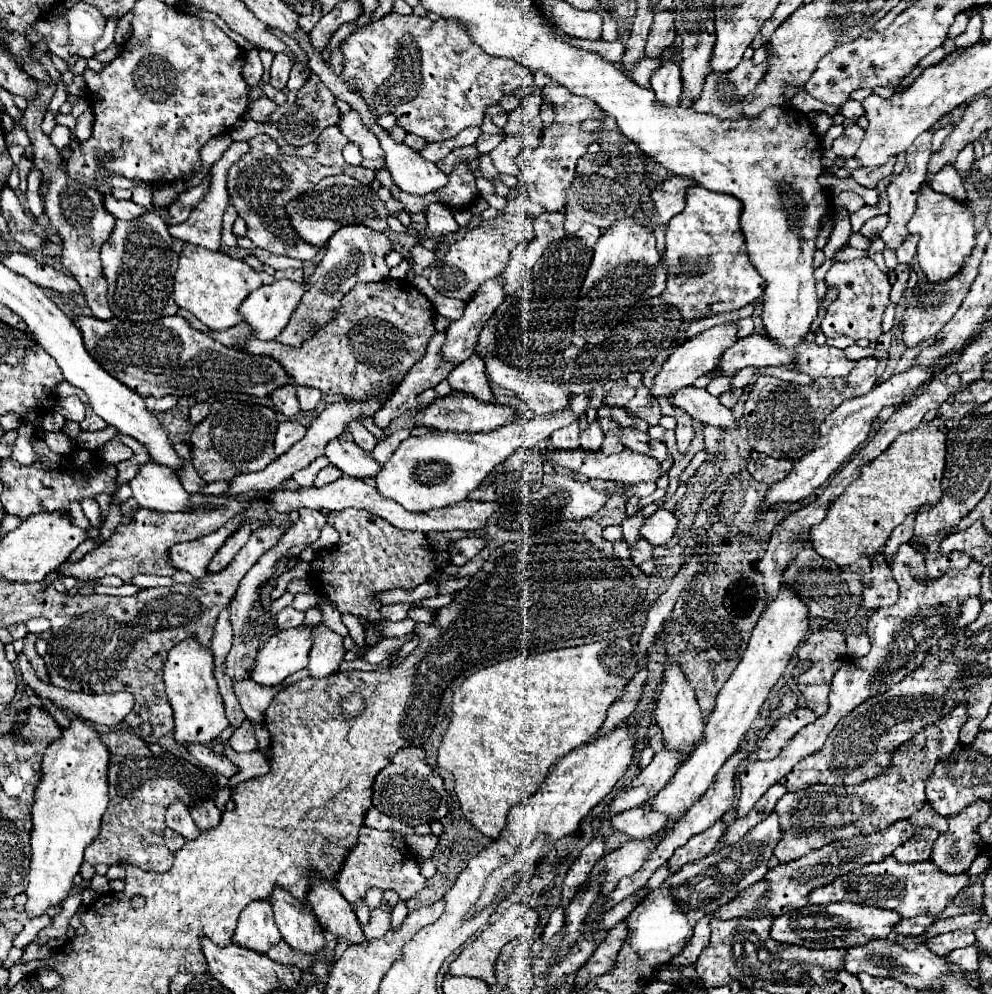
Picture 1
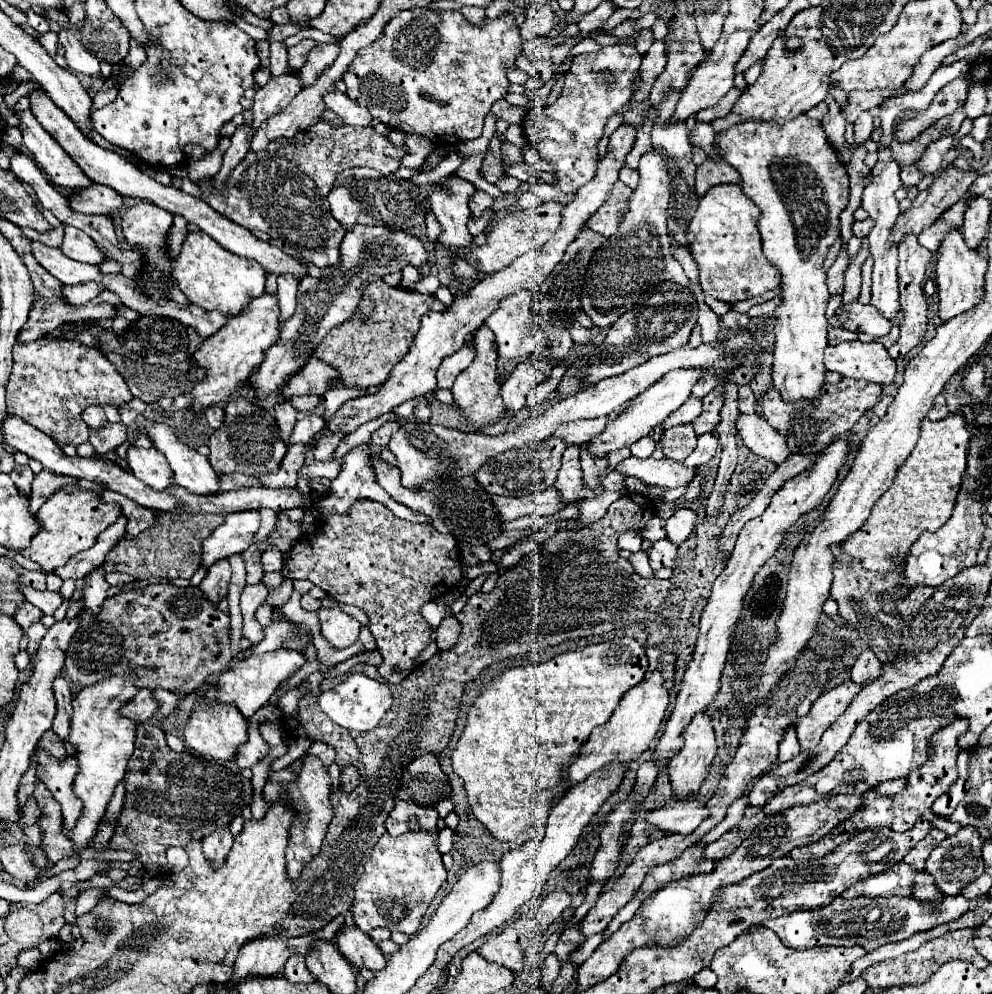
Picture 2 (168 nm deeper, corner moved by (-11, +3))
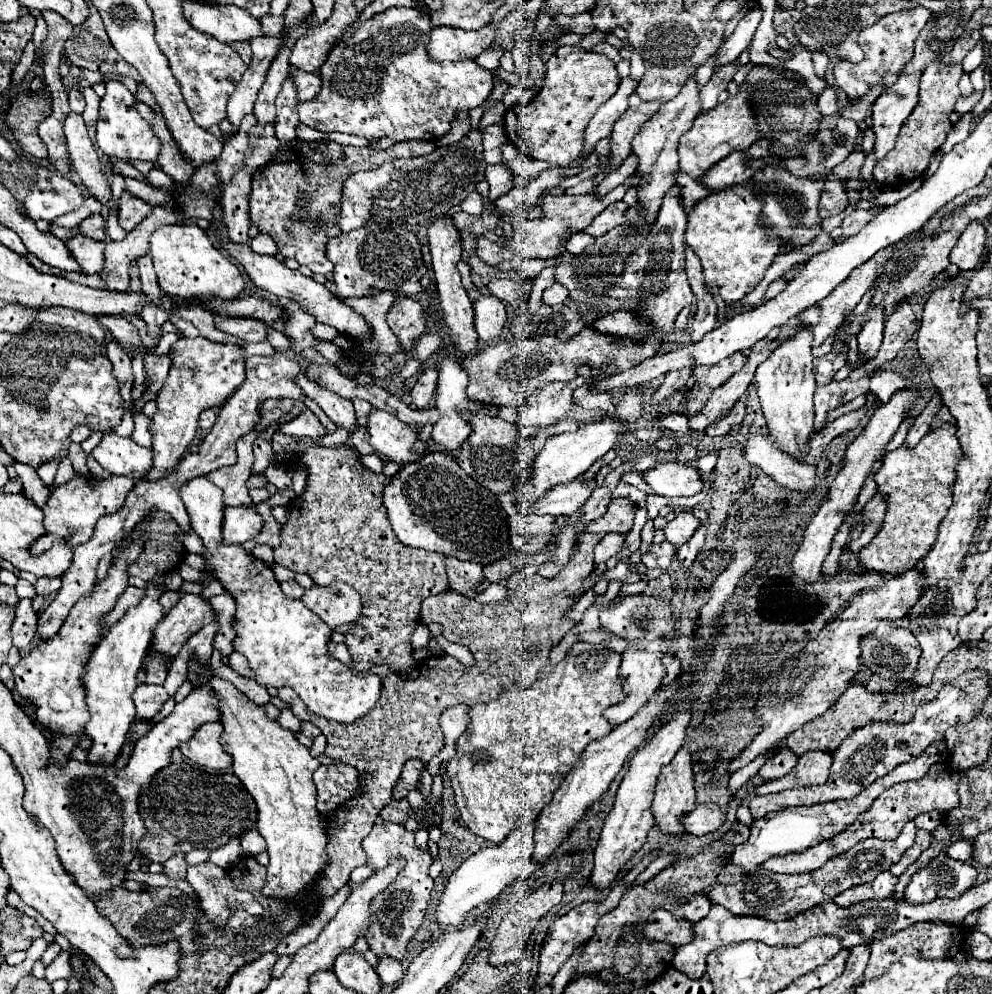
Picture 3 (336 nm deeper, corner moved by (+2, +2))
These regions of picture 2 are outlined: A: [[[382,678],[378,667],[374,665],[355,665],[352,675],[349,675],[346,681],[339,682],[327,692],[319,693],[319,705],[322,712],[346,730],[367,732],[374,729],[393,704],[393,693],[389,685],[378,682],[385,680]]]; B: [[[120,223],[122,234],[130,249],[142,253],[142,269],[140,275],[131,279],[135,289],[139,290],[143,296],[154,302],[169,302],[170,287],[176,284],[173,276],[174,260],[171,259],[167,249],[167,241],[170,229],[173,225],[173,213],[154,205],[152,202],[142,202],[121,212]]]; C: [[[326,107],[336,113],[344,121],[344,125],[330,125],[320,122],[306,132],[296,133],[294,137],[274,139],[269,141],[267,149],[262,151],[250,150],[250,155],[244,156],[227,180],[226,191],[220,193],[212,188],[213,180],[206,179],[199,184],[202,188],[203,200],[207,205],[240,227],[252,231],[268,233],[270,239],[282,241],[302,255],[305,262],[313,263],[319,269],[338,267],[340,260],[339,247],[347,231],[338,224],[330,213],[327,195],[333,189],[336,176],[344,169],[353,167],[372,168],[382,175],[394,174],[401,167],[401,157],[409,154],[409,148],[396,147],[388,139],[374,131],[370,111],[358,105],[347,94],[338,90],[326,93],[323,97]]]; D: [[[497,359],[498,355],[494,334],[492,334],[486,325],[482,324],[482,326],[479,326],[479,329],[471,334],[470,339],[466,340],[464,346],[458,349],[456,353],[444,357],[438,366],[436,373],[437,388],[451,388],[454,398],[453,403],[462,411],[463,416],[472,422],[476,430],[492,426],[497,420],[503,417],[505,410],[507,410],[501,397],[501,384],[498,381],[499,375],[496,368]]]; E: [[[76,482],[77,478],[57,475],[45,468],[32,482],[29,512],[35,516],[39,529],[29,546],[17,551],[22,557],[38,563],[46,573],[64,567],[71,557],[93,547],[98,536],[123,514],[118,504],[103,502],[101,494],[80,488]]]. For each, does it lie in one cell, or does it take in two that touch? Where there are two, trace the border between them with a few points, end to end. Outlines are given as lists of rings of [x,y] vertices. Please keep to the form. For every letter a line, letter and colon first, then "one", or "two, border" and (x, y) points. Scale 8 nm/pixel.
A: two, border (352, 675), (361, 673), (377, 681)
B: one
C: two, border (344, 124), (358, 126), (372, 127)
D: two, border (470, 339), (474, 342), (474, 357), (469, 365), (453, 381), (451, 387)
E: two, border (75, 483), (67, 484), (57, 489), (39, 507), (35, 515)

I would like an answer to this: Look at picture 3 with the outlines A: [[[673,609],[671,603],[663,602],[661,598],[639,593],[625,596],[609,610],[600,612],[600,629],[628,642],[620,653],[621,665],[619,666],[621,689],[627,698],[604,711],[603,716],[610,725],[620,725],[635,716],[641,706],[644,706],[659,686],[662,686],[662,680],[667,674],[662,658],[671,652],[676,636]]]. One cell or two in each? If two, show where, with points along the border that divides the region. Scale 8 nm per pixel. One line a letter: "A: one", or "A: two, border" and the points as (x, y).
A: one

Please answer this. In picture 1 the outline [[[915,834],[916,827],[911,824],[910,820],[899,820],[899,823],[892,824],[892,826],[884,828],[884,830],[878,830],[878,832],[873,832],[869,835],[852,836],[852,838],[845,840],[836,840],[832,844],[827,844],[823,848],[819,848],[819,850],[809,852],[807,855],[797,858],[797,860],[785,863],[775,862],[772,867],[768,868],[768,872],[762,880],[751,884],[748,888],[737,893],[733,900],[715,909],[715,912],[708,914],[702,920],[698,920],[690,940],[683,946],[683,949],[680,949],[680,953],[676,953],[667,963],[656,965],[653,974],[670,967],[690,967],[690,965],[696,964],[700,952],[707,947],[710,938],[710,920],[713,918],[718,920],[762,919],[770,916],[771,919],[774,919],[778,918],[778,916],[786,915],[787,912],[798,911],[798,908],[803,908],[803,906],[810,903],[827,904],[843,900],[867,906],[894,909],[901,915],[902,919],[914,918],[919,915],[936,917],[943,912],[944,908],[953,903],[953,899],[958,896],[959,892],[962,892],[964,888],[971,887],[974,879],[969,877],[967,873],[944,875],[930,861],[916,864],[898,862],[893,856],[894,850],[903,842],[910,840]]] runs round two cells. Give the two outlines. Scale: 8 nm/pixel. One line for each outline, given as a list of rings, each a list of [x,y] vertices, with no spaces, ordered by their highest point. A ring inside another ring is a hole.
[[[899,820],[899,823],[892,824],[884,830],[878,830],[878,832],[869,835],[836,840],[832,844],[827,844],[819,850],[797,858],[797,860],[785,863],[775,862],[772,867],[768,868],[768,872],[762,880],[751,884],[748,888],[737,893],[733,900],[715,909],[715,912],[708,914],[702,920],[698,920],[690,940],[683,946],[683,949],[680,949],[680,953],[676,953],[667,963],[656,965],[653,974],[670,967],[690,967],[690,965],[696,964],[700,952],[707,947],[710,938],[710,920],[713,918],[718,920],[762,919],[770,916],[771,919],[774,919],[786,915],[787,912],[798,911],[798,908],[810,904],[809,895],[811,895],[811,891],[820,886],[831,884],[834,880],[839,879],[839,876],[858,871],[866,864],[873,864],[886,859],[886,857],[893,855],[898,846],[910,840],[915,834],[916,827],[911,824],[910,820]]]
[[[893,855],[873,864],[866,864],[858,871],[839,876],[831,884],[820,886],[811,891],[811,904],[827,904],[849,900],[856,904],[880,906],[880,908],[894,909],[902,919],[914,918],[919,915],[936,917],[953,903],[953,899],[964,888],[971,887],[974,879],[969,874],[944,875],[938,871],[930,861],[916,864],[903,864]]]

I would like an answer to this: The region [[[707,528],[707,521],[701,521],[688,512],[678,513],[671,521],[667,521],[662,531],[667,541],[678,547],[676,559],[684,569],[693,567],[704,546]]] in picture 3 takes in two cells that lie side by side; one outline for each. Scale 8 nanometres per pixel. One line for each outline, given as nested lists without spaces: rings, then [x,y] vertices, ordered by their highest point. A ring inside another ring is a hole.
[[[681,512],[676,514],[675,518],[667,521],[665,528],[662,530],[668,542],[676,547],[684,546],[694,536],[695,531],[702,525],[699,518],[693,514]]]
[[[702,521],[702,525],[695,531],[695,534],[691,540],[689,540],[689,543],[678,547],[676,559],[684,566],[684,569],[691,569],[693,567],[698,554],[700,554],[700,551],[704,546],[707,528],[708,522]]]

